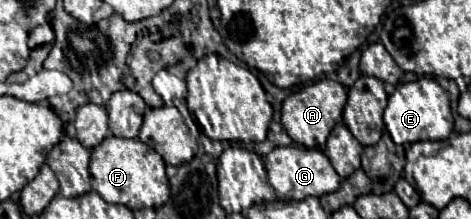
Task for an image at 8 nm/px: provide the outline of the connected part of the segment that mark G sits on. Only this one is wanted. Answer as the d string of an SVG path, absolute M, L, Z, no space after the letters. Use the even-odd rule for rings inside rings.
M275 147L269 155L263 157L269 183L273 185L277 199L281 201L301 201L305 197L321 197L333 193L341 185L341 177L331 167L329 159L319 149L305 147Z

